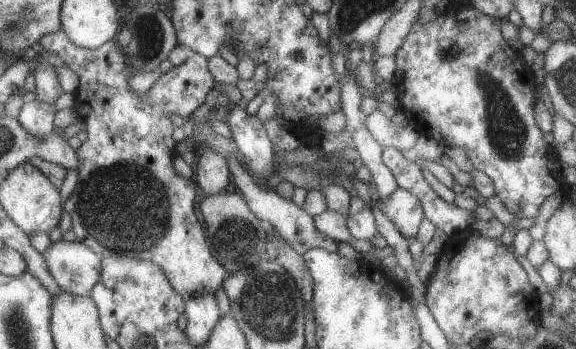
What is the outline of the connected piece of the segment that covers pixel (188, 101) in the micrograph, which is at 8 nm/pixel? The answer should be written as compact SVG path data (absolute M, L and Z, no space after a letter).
M65 31L47 34L38 42L38 48L49 50L65 62L77 74L79 86L76 110L82 115L86 124L87 137L78 148L81 169L79 169L79 185L65 209L72 220L72 228L76 239L91 247L102 258L130 257L140 260L151 260L166 270L171 283L183 295L183 299L199 297L203 293L213 293L223 285L230 276L222 262L211 253L211 245L206 230L197 217L197 184L190 177L183 177L175 169L175 158L179 154L178 143L173 139L175 128L171 121L173 115L189 117L193 115L205 101L211 90L219 85L209 71L209 59L191 53L185 62L177 65L160 77L149 93L139 95L132 87L132 77L136 70L129 62L126 48L116 40L108 41L99 49L85 49L75 45Z

